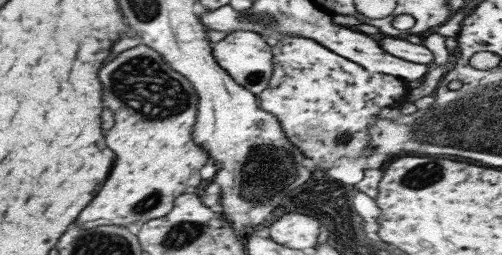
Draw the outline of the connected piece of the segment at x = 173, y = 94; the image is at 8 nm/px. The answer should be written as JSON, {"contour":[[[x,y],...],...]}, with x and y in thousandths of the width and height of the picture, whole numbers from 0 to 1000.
{"contour":[[[281,169],[227,216],[225,239],[205,255],[193,294],[205,341],[205,420],[213,420],[229,459],[221,498],[225,514],[217,506],[209,522],[209,569],[225,592],[229,631],[197,757],[153,843],[149,882],[161,898],[221,878],[251,894],[257,875],[285,875],[333,843],[353,765],[369,757],[373,733],[396,725],[396,659],[414,627],[412,596],[380,549],[390,459],[390,369],[373,310],[345,278],[317,208]]]}

